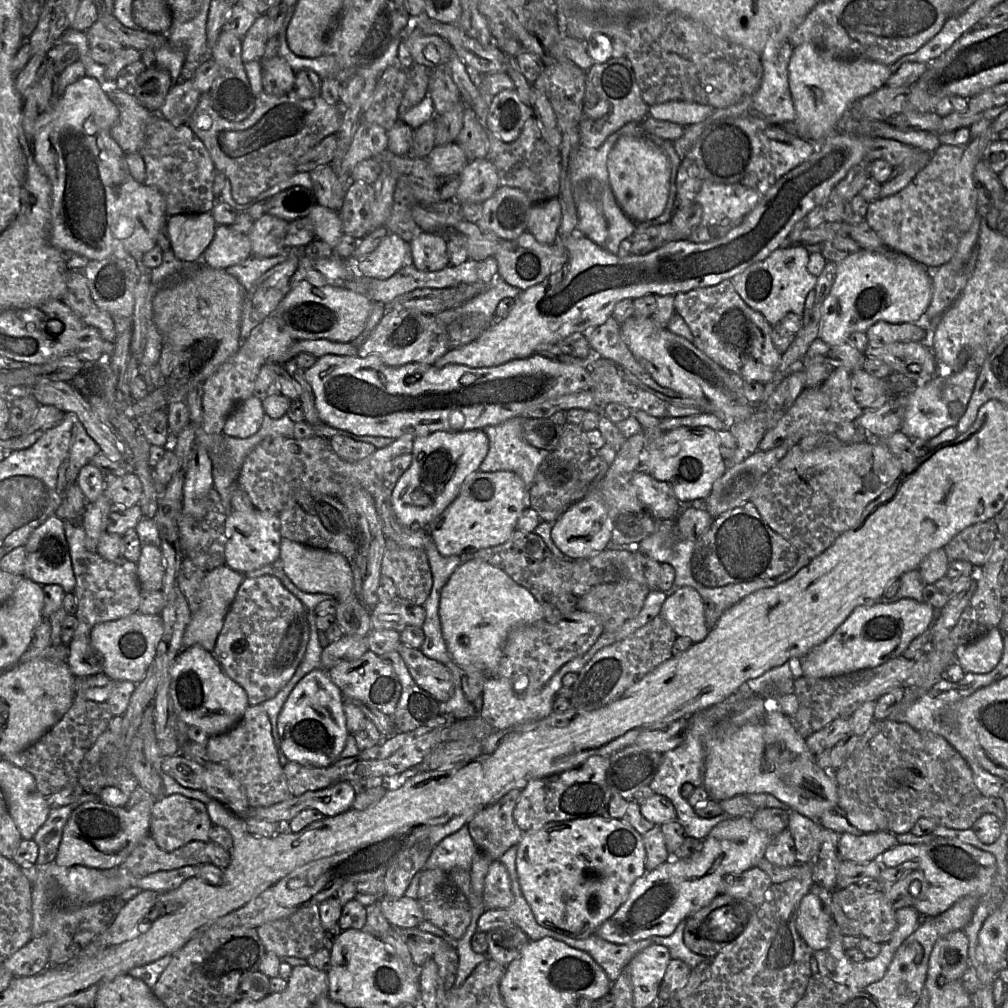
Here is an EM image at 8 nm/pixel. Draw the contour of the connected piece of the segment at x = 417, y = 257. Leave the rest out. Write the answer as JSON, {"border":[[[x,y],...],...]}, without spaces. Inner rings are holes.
{"border":[[[420,231],[410,242],[411,262],[421,271],[439,271],[450,265],[443,234]]]}

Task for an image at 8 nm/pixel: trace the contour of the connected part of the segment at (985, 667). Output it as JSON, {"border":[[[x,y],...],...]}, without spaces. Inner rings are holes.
{"border":[[[997,627],[993,628],[975,641],[958,645],[956,662],[964,674],[985,674],[992,671],[1001,660],[1004,650],[1002,635]]]}

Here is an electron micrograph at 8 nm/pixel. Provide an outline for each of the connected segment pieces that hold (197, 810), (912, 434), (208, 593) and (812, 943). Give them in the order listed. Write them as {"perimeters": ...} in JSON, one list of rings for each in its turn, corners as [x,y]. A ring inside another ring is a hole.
{"perimeters":[[[[173,794],[156,799],[150,814],[150,835],[156,844],[167,852],[174,851],[193,841],[207,843],[212,823],[206,806],[198,800]]],[[[939,368],[938,373],[929,382],[914,388],[908,394],[898,396],[906,397],[900,431],[910,439],[920,438],[928,441],[946,428],[957,426],[970,401],[978,373],[979,368],[959,368],[959,370]]],[[[226,565],[219,566],[206,573],[199,591],[200,607],[196,613],[191,614],[191,620],[182,638],[180,651],[195,645],[203,647],[208,652],[214,649],[217,637],[223,627],[225,616],[244,580],[245,577],[242,574]]],[[[809,892],[798,907],[796,929],[813,951],[823,950],[829,944],[832,917],[824,910],[819,897]]]]}

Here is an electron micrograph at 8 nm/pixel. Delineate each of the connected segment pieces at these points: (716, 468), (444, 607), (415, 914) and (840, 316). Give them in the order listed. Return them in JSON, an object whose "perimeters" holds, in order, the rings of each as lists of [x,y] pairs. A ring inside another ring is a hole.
{"perimeters":[[[[679,427],[663,431],[655,439],[647,442],[645,440],[645,446],[642,449],[642,467],[656,480],[668,483],[680,502],[705,499],[711,493],[715,482],[727,469],[726,461],[720,453],[717,432],[709,427]]],[[[473,560],[459,565],[441,590],[439,618],[448,652],[464,672],[478,670],[487,678],[496,676],[503,645],[509,632],[521,624],[544,618],[542,606],[529,590],[517,584],[503,570],[483,561]]],[[[405,895],[399,898],[383,896],[378,902],[382,914],[393,927],[417,927],[420,922],[425,920],[416,899],[408,898]]],[[[861,250],[837,263],[837,275],[825,299],[818,338],[830,346],[847,342],[853,332],[866,332],[878,321],[922,324],[932,295],[932,279],[923,264],[894,251],[893,254]]]]}

